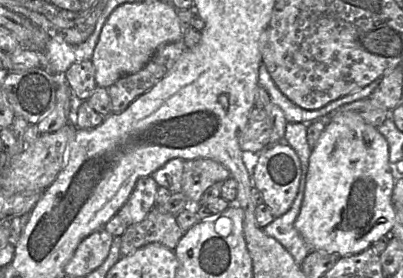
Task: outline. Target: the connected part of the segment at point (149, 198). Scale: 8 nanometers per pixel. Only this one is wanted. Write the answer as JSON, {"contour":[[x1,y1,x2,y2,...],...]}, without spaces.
{"contour":[[152,176,139,178,131,195,116,215,127,225,140,223,156,205,157,189,158,184]]}

